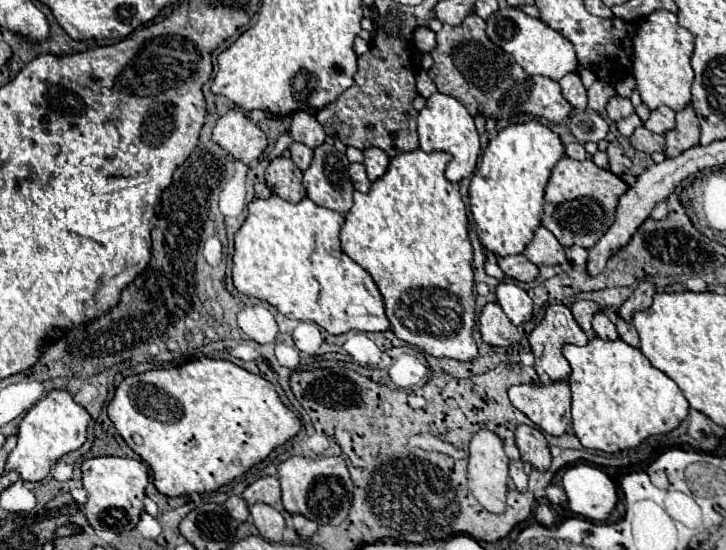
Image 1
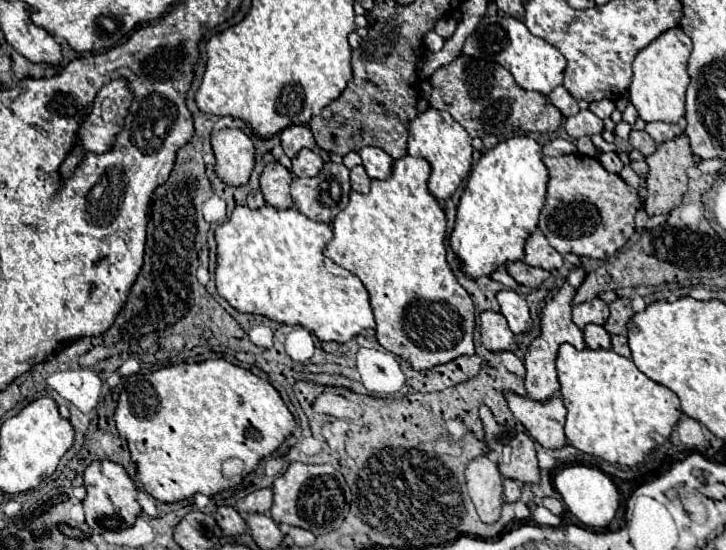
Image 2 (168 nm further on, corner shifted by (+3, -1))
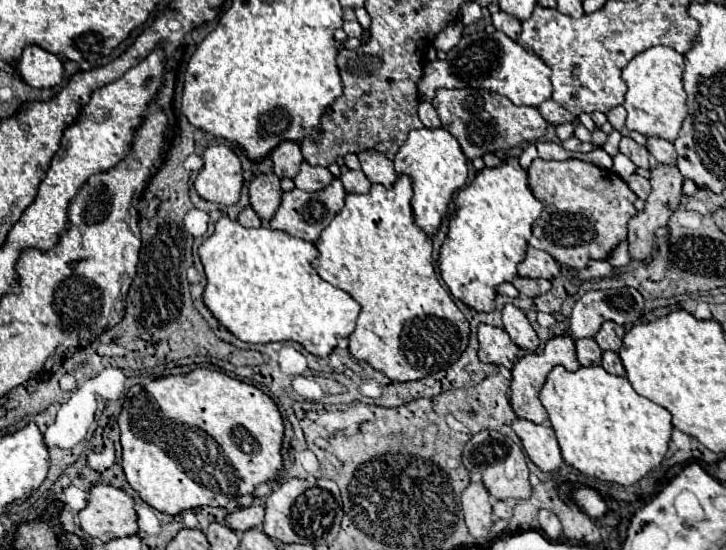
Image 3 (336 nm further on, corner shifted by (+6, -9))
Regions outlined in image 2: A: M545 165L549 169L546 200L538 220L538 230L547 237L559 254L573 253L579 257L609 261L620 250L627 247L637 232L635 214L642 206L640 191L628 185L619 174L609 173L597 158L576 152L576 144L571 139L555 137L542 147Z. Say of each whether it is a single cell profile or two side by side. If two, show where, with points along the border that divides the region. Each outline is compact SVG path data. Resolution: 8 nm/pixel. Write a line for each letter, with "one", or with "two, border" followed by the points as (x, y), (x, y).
A: two, border (575, 152), (560, 156), (546, 156)

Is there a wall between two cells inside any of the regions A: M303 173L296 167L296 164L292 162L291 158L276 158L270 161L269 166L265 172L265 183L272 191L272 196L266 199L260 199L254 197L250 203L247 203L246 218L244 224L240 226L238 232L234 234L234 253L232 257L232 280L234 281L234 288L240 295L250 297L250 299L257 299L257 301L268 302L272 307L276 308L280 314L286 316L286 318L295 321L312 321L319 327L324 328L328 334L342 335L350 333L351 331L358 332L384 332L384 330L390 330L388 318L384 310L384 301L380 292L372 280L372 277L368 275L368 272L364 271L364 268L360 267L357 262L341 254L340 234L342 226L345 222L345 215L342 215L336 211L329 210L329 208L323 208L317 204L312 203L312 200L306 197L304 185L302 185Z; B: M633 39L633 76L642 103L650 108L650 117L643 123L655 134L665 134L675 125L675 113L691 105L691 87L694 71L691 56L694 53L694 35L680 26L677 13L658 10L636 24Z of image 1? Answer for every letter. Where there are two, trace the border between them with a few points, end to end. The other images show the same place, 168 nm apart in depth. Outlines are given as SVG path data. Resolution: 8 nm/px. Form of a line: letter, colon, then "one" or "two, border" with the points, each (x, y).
A: two, border (273, 193), (287, 201), (293, 202), (305, 197)
B: two, border (651, 111), (661, 106), (667, 106), (674, 113)

